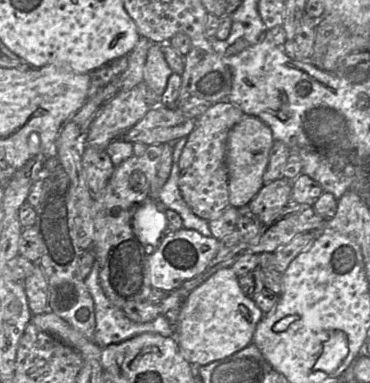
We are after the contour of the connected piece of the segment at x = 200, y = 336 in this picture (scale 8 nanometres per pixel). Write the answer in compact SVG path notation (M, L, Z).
M223 268L191 291L182 303L175 340L184 358L194 367L225 359L253 343L257 324L264 313L246 297L231 268Z

